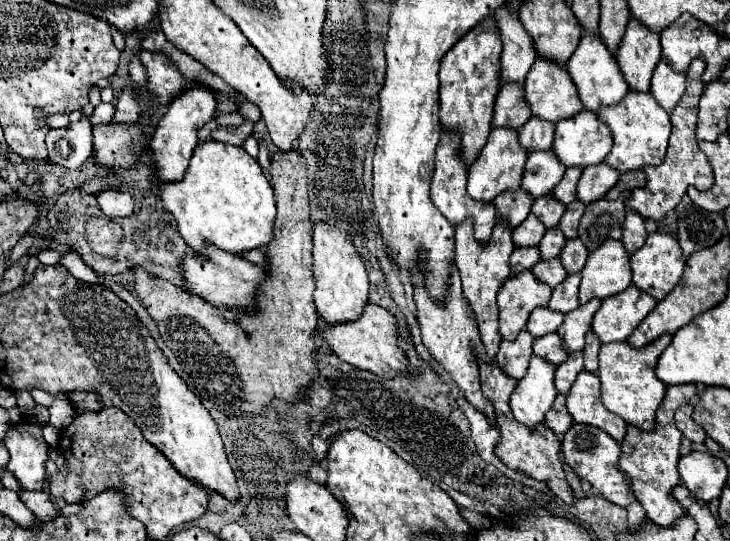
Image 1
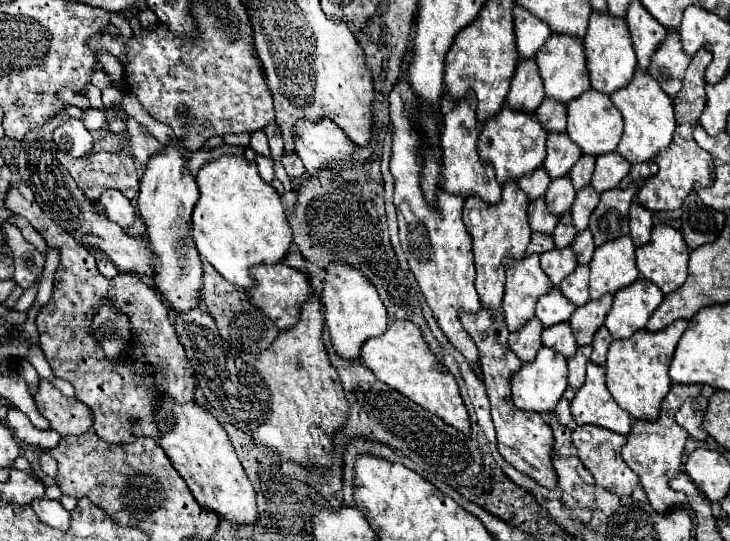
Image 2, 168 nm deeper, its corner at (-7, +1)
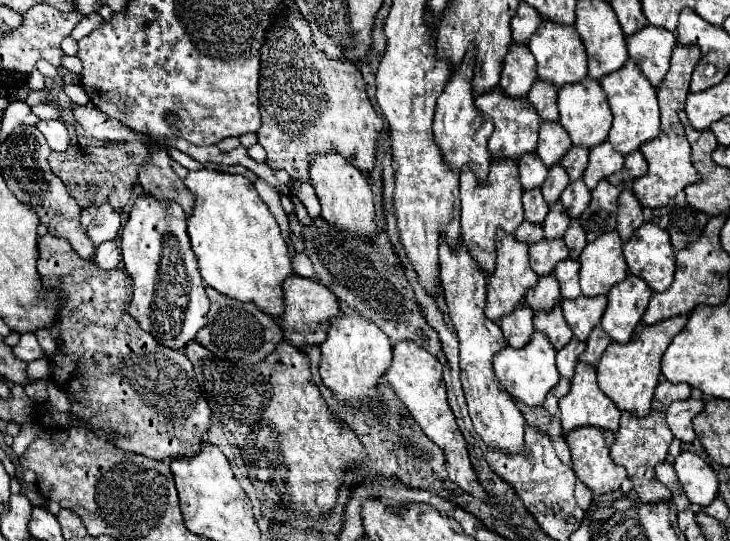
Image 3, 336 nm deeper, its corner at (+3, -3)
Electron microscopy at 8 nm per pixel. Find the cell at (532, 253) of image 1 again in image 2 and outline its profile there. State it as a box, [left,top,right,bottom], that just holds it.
[526,233,554,255]

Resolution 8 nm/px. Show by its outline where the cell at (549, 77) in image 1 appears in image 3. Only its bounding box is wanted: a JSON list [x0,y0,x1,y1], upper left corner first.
[528,21,586,89]

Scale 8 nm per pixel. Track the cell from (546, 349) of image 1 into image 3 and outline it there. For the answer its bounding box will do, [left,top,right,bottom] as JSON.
[534,307,572,351]

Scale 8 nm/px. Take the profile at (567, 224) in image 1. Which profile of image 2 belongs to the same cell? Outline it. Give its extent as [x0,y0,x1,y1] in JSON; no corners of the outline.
[572,185,600,231]

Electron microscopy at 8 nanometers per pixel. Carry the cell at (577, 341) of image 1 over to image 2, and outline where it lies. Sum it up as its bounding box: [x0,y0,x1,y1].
[570,295,612,345]

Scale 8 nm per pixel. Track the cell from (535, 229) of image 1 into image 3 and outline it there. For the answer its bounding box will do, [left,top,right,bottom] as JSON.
[522,187,550,225]

